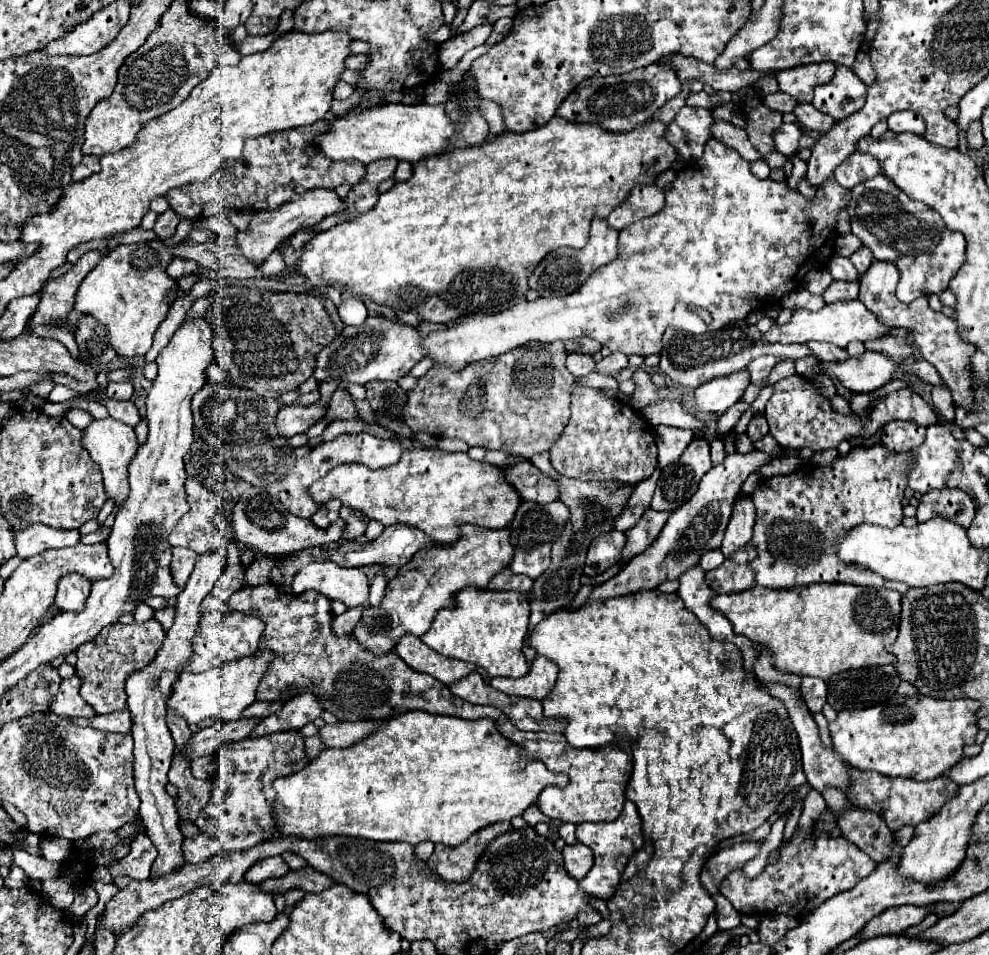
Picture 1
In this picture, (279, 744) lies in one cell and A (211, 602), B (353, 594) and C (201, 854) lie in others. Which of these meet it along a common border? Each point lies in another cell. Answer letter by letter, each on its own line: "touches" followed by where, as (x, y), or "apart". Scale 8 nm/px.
A: apart
B: apart
C: touches (212, 837)

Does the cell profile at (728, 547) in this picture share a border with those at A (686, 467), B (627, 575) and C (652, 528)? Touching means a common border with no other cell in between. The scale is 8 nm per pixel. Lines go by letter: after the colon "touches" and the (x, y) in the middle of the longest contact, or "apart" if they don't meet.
A: apart
B: touches (728, 523)
C: apart

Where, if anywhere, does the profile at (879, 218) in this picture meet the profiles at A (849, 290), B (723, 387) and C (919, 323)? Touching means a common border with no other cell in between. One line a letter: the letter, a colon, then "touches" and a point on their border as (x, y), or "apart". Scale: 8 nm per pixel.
A: apart
B: apart
C: touches (898, 282)

